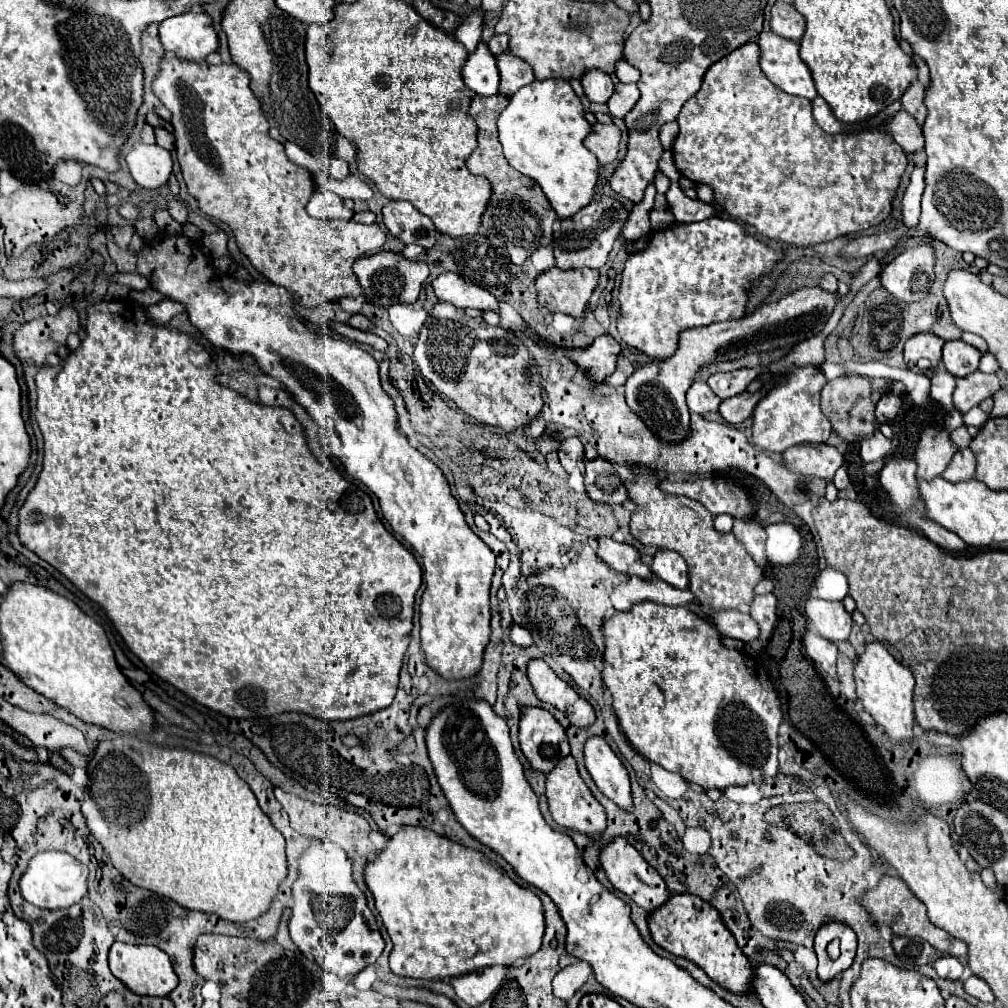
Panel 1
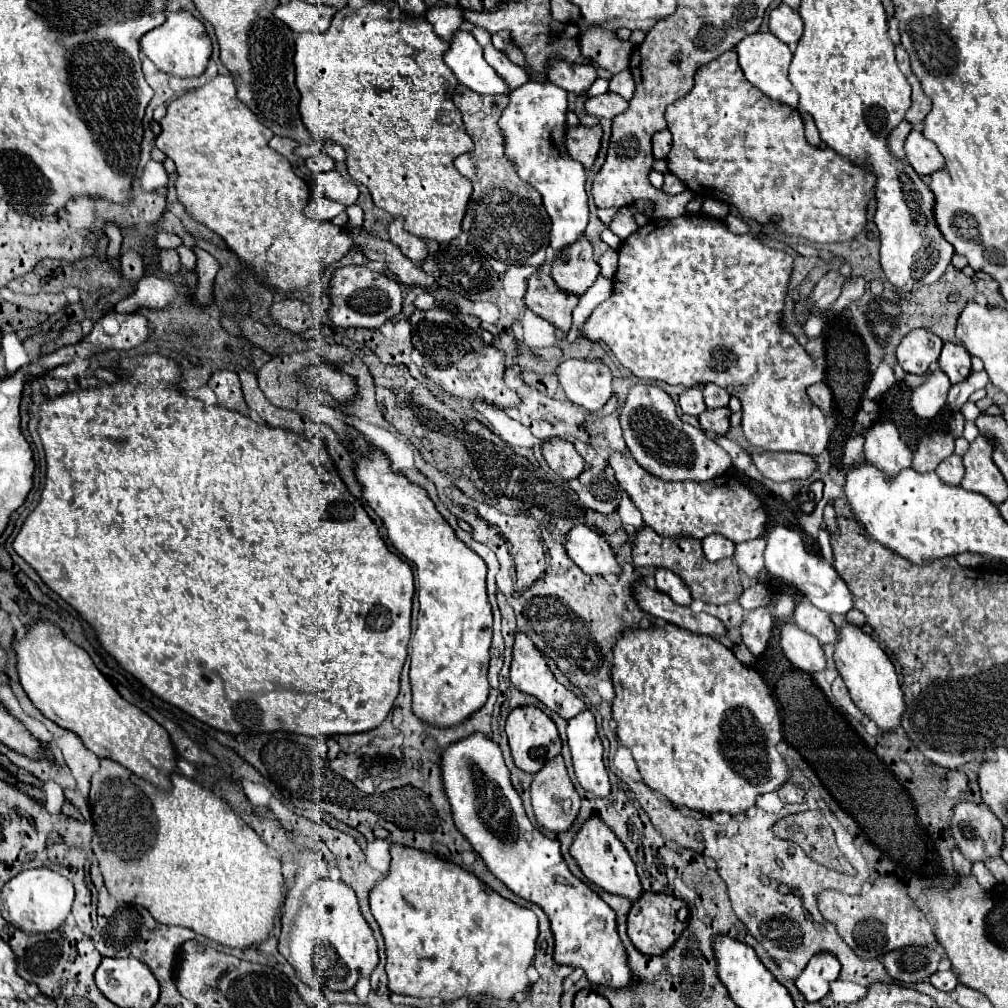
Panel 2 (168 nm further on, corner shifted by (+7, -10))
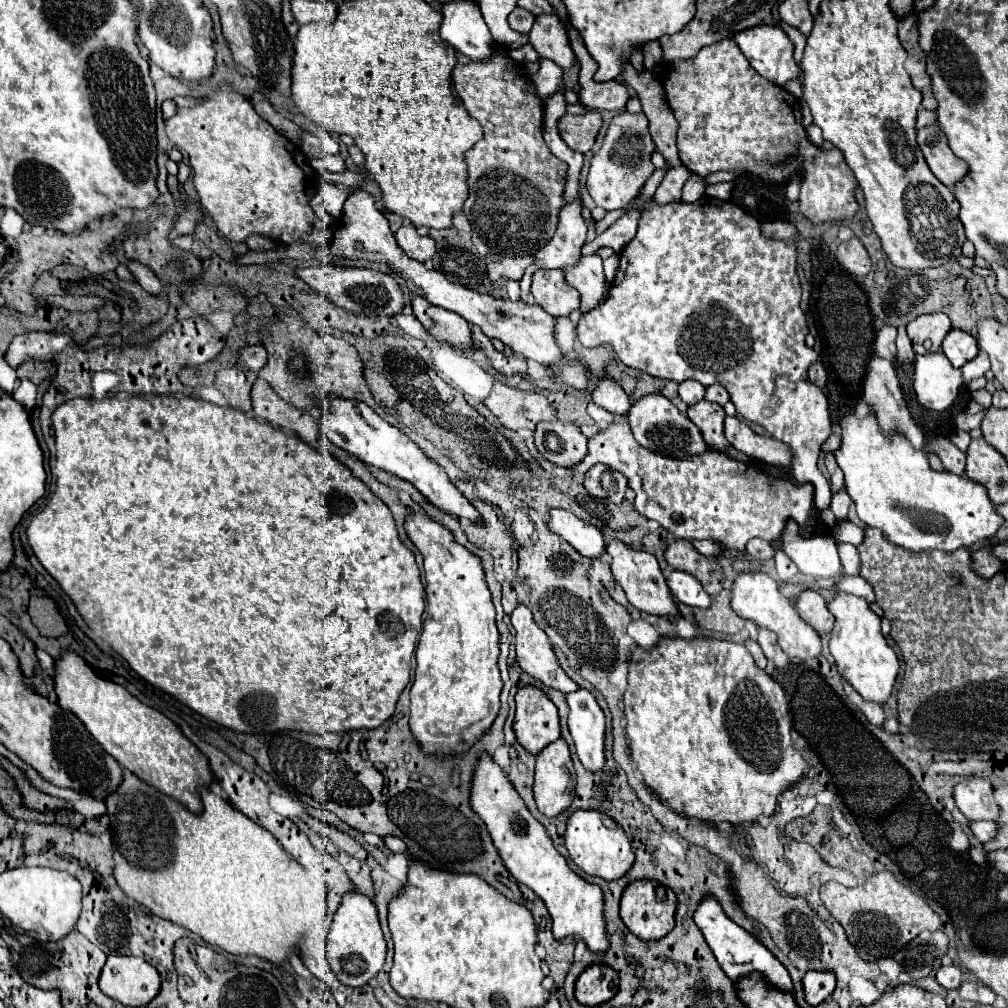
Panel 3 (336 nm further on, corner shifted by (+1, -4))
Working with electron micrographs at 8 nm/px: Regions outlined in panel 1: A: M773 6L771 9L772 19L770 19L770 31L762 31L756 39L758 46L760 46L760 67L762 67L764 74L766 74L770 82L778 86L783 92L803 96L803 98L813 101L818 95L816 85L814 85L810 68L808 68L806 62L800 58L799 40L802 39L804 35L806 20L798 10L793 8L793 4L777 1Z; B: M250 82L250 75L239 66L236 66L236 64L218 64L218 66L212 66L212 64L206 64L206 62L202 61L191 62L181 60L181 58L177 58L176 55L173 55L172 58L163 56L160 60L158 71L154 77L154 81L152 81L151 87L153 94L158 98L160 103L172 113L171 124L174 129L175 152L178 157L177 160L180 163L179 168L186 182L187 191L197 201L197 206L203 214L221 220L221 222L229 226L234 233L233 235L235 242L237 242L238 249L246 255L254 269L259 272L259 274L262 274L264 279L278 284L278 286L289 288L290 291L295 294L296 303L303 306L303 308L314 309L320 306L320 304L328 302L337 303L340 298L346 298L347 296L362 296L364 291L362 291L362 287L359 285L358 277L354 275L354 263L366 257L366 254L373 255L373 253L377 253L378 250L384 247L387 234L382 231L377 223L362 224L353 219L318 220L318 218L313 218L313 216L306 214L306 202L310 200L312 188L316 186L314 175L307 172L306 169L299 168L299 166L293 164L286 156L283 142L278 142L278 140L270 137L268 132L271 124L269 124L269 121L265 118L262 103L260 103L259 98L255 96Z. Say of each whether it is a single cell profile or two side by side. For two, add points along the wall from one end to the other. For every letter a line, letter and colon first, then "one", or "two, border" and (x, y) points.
A: two, border (770, 31), (782, 37), (798, 41)
B: one

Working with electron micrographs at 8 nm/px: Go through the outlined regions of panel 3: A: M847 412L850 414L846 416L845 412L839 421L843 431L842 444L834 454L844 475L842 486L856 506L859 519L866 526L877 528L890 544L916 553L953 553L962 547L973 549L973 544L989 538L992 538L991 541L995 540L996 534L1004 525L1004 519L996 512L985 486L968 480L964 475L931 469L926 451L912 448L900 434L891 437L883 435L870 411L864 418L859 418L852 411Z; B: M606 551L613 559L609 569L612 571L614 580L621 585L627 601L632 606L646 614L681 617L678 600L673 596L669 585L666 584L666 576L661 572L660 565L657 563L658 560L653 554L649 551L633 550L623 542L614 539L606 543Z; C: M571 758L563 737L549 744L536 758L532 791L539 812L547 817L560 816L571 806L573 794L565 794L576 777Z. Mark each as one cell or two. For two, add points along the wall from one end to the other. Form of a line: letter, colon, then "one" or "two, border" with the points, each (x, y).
A: one
B: one
C: one

